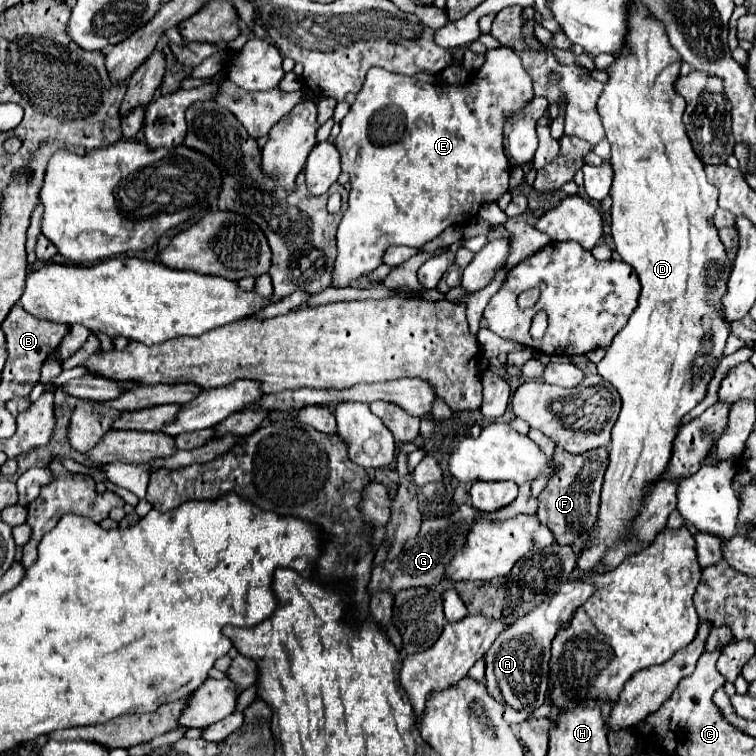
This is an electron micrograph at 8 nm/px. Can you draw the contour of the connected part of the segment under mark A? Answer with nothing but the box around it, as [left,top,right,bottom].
[486,582,594,724]

